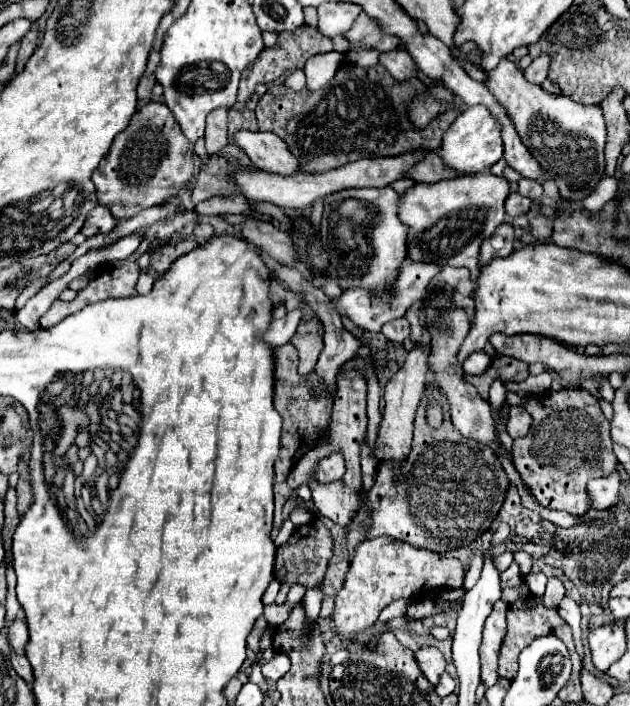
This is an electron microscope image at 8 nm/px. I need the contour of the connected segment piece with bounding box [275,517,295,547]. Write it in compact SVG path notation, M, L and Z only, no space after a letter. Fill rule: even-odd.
M287 517L287 519L283 521L283 525L281 525L281 529L279 529L279 535L277 535L277 539L275 539L275 547L281 547L281 545L287 541L287 537L293 533L293 529L295 529L295 525L293 525L291 519Z

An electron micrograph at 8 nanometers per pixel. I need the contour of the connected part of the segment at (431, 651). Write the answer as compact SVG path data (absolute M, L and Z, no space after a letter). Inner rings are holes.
M421 647L417 653L415 653L415 659L423 671L423 675L433 683L437 685L437 679L439 675L445 671L447 667L447 661L443 657L443 653L437 649L437 647Z

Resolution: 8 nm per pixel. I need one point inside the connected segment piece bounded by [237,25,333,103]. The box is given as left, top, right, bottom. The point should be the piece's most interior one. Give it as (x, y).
(294, 48)

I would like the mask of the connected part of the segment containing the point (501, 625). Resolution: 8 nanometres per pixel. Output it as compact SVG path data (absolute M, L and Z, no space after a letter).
M497 601L493 605L491 615L485 621L485 627L483 627L483 641L481 641L481 651L479 653L481 653L481 679L487 687L493 687L499 679L499 675L497 675L497 657L499 657L501 641L503 641L505 631L507 631L505 611L507 611L505 601Z

